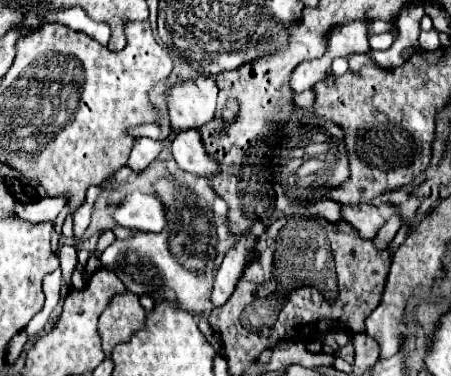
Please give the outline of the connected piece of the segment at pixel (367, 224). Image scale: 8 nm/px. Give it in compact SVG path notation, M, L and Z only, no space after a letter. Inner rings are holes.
M373 204L343 206L343 220L349 222L363 238L373 238L385 224L383 216Z

